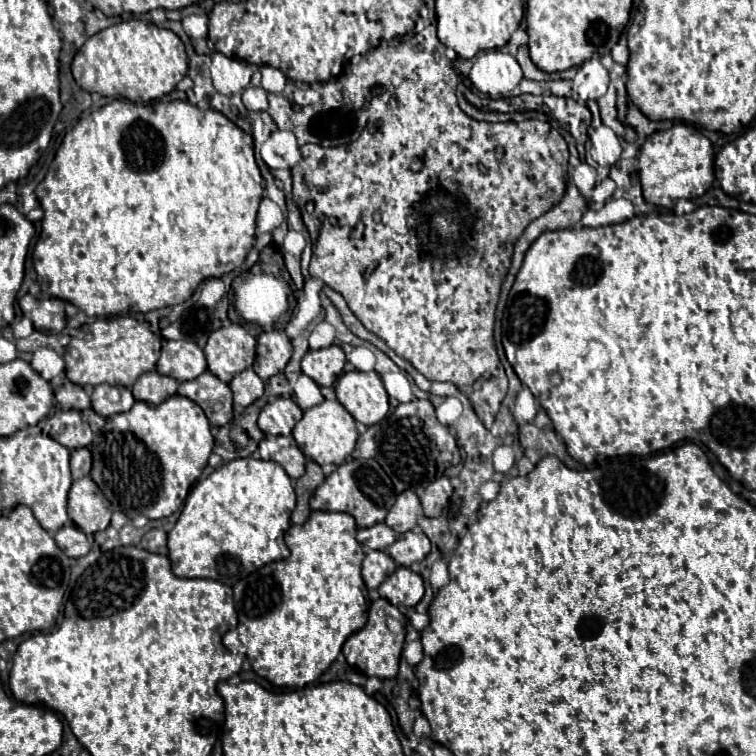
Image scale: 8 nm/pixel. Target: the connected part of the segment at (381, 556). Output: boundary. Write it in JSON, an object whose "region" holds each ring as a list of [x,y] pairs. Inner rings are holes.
{"region":[[[367,551],[363,559],[363,581],[369,589],[377,589],[391,571],[397,569],[397,563],[387,555],[387,551]]]}

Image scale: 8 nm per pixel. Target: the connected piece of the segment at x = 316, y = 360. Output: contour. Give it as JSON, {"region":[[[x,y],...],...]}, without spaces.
{"region":[[[339,345],[307,351],[307,355],[301,361],[303,373],[323,387],[331,387],[343,373],[343,367],[345,367],[345,353]]]}

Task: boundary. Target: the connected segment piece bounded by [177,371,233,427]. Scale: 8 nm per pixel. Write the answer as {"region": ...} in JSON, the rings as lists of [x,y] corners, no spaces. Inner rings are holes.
{"region":[[[205,371],[197,379],[185,381],[179,385],[179,395],[195,401],[207,415],[209,423],[215,427],[227,425],[233,419],[233,395],[227,383],[217,379],[213,373]],[[215,403],[221,403],[223,409],[215,411]]]}

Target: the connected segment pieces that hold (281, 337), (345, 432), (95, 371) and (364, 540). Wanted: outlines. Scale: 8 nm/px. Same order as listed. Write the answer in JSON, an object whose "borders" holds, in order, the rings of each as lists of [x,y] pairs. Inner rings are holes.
{"borders":[[[[269,331],[257,337],[257,359],[253,363],[255,373],[267,381],[271,375],[281,373],[293,353],[291,341],[285,331]]],[[[327,399],[321,405],[315,405],[309,411],[305,411],[303,419],[293,429],[293,437],[299,449],[305,453],[305,457],[313,459],[319,465],[325,465],[325,463],[341,465],[345,457],[353,453],[357,435],[359,433],[355,427],[355,419],[349,415],[349,411],[339,401],[327,401]]],[[[131,315],[97,319],[95,323],[83,325],[73,333],[71,343],[65,349],[65,373],[67,373],[67,379],[77,383],[77,385],[109,383],[109,385],[133,387],[133,383],[137,381],[139,375],[155,369],[155,363],[159,359],[160,351],[161,337],[151,332],[146,323],[135,321]]],[[[377,523],[373,527],[357,531],[357,541],[365,549],[387,549],[395,539],[397,539],[395,531],[391,527],[387,527],[385,523]]]]}

